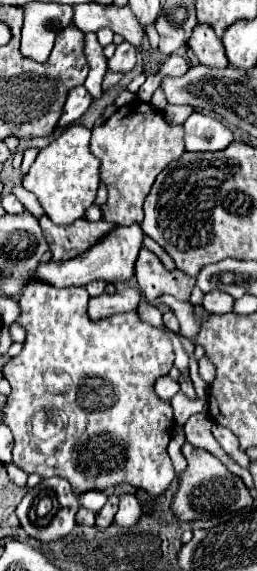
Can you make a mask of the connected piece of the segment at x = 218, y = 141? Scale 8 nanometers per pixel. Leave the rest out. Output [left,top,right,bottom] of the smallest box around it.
[185,112,233,152]

